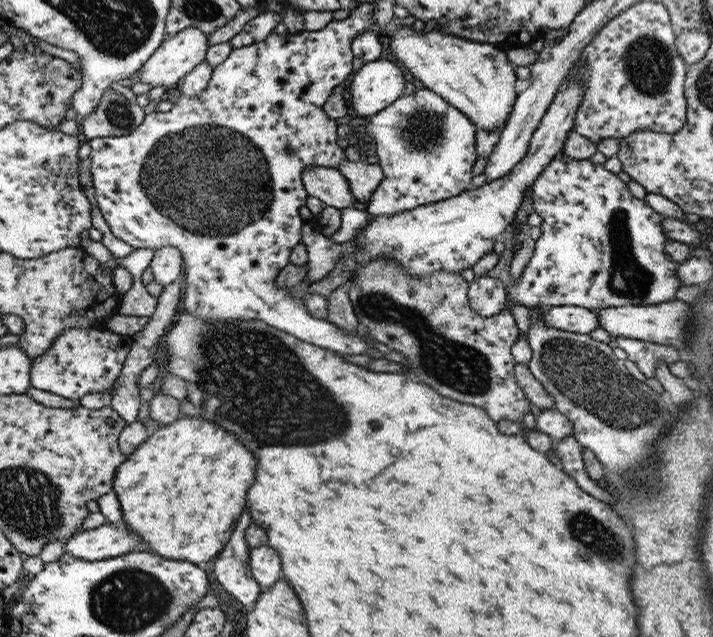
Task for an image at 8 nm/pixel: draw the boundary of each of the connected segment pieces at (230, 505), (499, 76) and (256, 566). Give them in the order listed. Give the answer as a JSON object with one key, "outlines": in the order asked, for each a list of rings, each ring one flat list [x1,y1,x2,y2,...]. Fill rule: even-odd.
{"outlines":[[[181,416,174,422,164,426,157,427,152,430,148,439,144,441,132,454,128,456,124,463,117,468,116,479,113,481,113,492,118,496,120,501,120,508,122,509,122,518,125,522,128,522,128,527,134,528,136,533,146,538,144,542,147,546,148,552,154,552,162,557,168,557,172,560,190,561,197,565,199,562,210,562,214,558,217,558,217,554,226,546,226,543,230,540,234,531,236,523,238,523,238,516,242,514,242,510,247,508,246,506,246,492,248,488,254,484,254,478,256,478,256,458,252,452,248,452,244,448,242,442,238,442,238,438,230,432,226,432,224,428,220,428,220,425,202,419,202,417,188,417]],[[404,26,394,30,394,34,389,37,389,47,387,54,397,62,409,75,415,76,432,92,440,95,450,105,454,105,476,126,476,129,484,131,500,131,505,128,508,117,512,113,516,100,516,74,515,66,508,60,506,50,492,44,482,44,482,42,472,42,466,38,458,38,452,34,446,34,437,27,431,31,417,32,412,26]],[[268,544,249,549,249,565,249,573,260,583,261,593,266,593,270,585,276,584,282,574,280,556]]]}

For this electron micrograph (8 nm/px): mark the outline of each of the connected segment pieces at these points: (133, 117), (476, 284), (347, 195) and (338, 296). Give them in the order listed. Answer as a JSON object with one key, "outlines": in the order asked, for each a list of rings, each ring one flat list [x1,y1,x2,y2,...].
{"outlines":[[[112,87,105,90,98,108,78,124,79,133,86,141,107,136,126,136,136,131,145,117,137,101,130,102]],[[487,275,477,277,469,283,467,298,474,311,483,317,497,315,506,308,504,284]],[[310,164,302,169,301,178,306,193,328,207,344,209,356,202,347,179,337,168]],[[346,286,336,288,327,297,328,301,328,318,332,324,336,324,340,330,346,334,355,332,361,327,358,318,354,312,352,302]]]}

